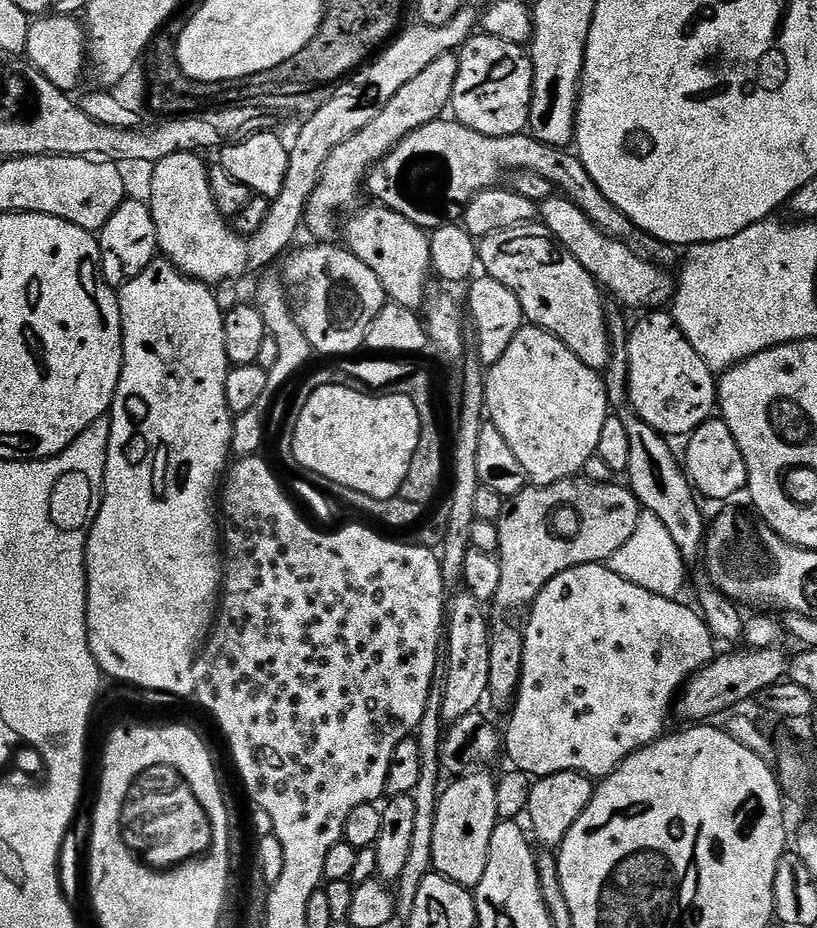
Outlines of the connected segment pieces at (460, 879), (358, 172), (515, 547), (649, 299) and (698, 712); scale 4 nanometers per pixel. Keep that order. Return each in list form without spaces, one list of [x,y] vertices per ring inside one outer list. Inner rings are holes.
[[[484,770],[467,773],[453,779],[452,785],[439,793],[437,812],[434,818],[433,860],[432,867],[440,875],[450,878],[463,888],[475,890],[478,882],[482,882],[482,874],[486,874],[486,858],[490,854],[490,834],[494,834],[494,826],[498,822],[496,815],[496,780],[488,777]]]
[[[459,55],[443,56],[438,58],[438,62],[430,62],[418,78],[411,82],[406,82],[394,98],[390,98],[390,103],[386,105],[386,110],[366,126],[366,130],[358,130],[354,138],[342,142],[330,158],[326,158],[326,166],[320,175],[318,186],[308,203],[308,210],[304,213],[304,224],[306,232],[309,232],[317,241],[328,242],[333,239],[336,232],[336,215],[343,208],[348,208],[365,187],[368,174],[374,165],[383,157],[395,144],[400,144],[411,132],[426,126],[430,122],[441,119],[445,115],[446,109],[452,102],[452,91],[454,82],[458,78],[458,66],[460,65]]]
[[[573,478],[559,480],[550,486],[525,486],[518,495],[507,501],[496,528],[498,530],[498,555],[502,566],[502,583],[498,586],[494,604],[504,612],[527,609],[536,595],[558,574],[583,564],[602,564],[611,558],[618,546],[634,534],[642,511],[640,502],[628,486],[609,482],[600,484],[597,480]]]
[[[553,194],[550,199],[543,201],[539,205],[538,216],[543,227],[548,229],[555,240],[560,241],[562,247],[570,250],[578,262],[582,262],[582,266],[596,279],[601,289],[608,291],[609,288],[622,303],[632,308],[656,310],[673,299],[674,280],[664,273],[667,271],[663,267],[637,256],[621,240],[615,240],[598,230],[590,217],[582,214],[582,210],[578,210],[563,196]]]
[[[783,647],[762,648],[759,650],[743,650],[744,652],[732,652],[729,656],[717,655],[705,668],[701,668],[695,676],[688,679],[678,699],[674,704],[675,715],[680,715],[684,722],[708,722],[711,716],[720,716],[731,713],[732,708],[743,700],[759,697],[762,690],[781,683],[788,676],[788,665],[790,663],[789,653],[783,652]]]

